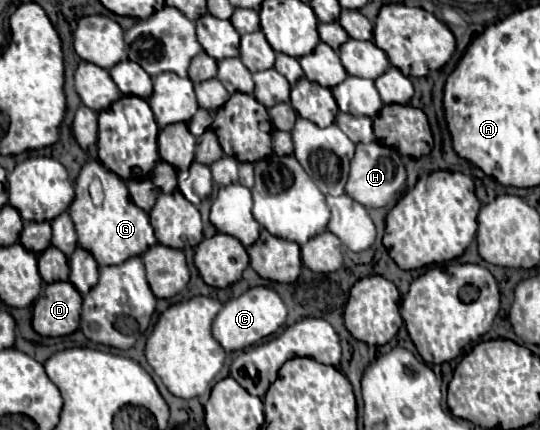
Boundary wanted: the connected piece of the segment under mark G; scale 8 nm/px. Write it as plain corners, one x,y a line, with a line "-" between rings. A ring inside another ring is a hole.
89,160
81,168
77,182
75,182
75,200
69,206
69,216
75,222
79,246
89,250
99,266
121,264
131,256
145,254
149,246
157,244
157,238
149,224
149,216
141,208
133,206
125,182
117,178
115,174
109,174
109,170
105,170
105,166
101,166
99,160
-
93,178
99,178
103,184
105,200
101,206
93,206
89,192
87,192

